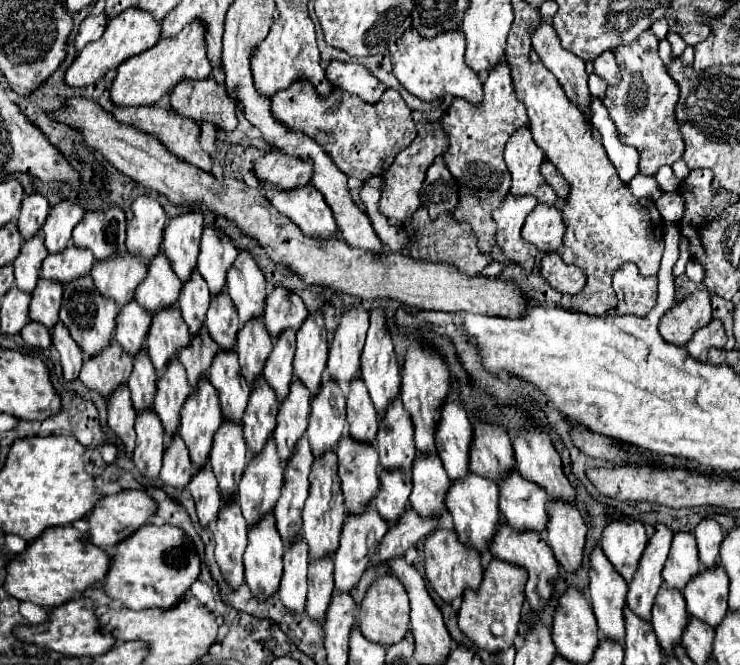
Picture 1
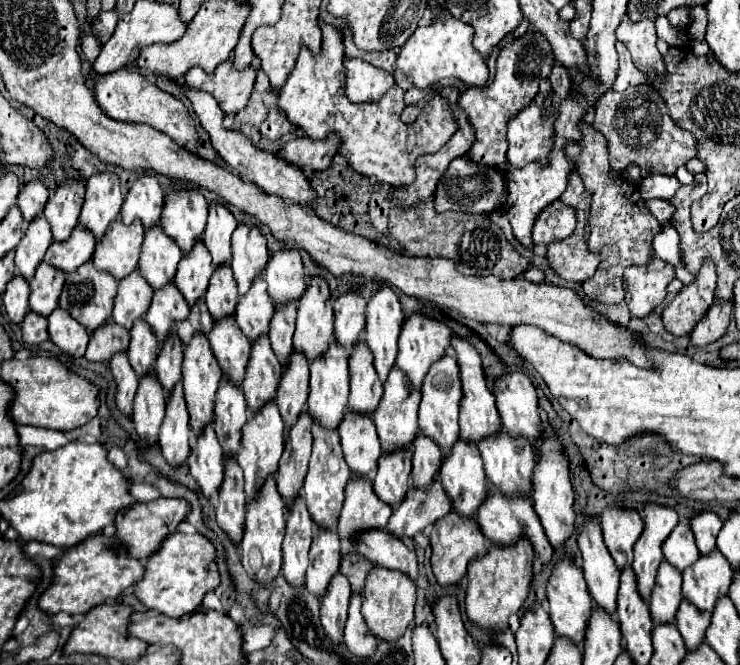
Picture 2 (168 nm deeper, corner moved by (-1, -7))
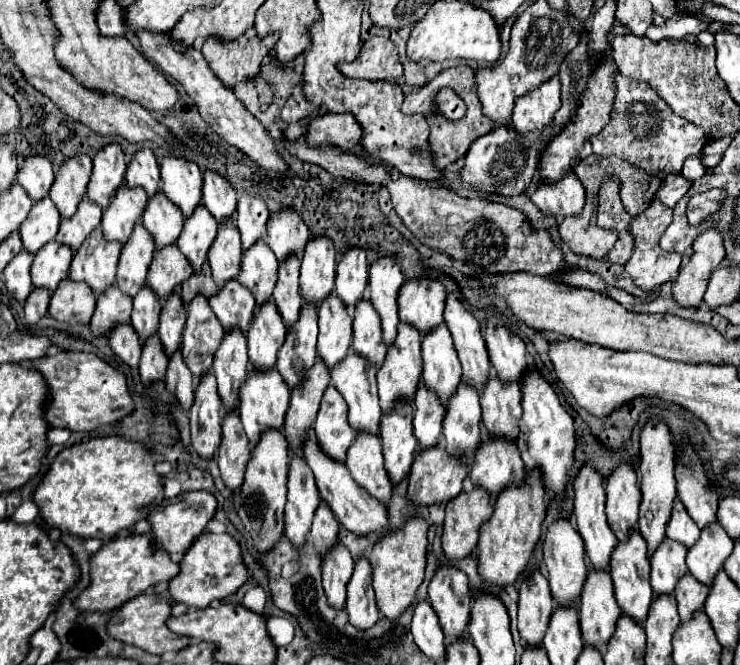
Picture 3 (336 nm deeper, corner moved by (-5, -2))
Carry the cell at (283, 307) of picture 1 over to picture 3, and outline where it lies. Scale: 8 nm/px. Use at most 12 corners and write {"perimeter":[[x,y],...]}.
{"perimeter":[[282,207],[268,219],[266,243],[278,259],[310,239],[300,213]]}

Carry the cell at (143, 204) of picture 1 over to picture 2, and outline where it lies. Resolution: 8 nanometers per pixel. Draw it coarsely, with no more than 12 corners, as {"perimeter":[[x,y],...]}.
{"perimeter":[[154,176],[132,184],[122,206],[130,226],[160,224],[164,192]]}

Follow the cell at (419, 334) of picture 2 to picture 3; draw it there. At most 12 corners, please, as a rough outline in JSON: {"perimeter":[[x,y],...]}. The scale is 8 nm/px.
{"perimeter":[[428,275],[398,291],[400,321],[426,333],[444,321],[446,289]]}

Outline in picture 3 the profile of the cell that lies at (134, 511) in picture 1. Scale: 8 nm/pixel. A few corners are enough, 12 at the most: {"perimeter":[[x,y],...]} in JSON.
{"perimeter":[[190,491],[150,515],[160,549],[182,555],[206,531],[218,501]]}

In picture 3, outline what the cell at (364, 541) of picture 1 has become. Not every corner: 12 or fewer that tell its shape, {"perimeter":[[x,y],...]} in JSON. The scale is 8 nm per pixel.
{"perimeter":[[358,433],[346,467],[370,495],[388,503],[392,481],[380,437]]}

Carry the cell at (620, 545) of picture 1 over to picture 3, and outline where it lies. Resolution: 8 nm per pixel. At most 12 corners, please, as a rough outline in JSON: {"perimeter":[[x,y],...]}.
{"perimeter":[[632,461],[606,481],[606,515],[622,541],[638,523],[640,489]]}

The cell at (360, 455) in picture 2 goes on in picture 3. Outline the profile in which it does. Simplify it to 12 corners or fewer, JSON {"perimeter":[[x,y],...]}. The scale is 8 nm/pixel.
{"perimeter":[[350,351],[332,371],[356,431],[378,433],[378,367]]}

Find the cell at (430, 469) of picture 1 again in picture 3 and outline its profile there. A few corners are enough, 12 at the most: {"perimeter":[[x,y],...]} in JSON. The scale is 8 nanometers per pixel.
{"perimeter":[[420,379],[414,433],[424,449],[440,443],[444,411]]}

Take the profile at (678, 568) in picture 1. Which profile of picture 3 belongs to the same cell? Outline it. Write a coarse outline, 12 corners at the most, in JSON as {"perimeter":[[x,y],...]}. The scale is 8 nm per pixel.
{"perimeter":[[676,499],[666,537],[692,547],[700,527]]}

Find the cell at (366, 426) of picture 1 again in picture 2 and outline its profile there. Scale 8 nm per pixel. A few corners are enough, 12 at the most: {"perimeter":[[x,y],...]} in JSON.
{"perimeter":[[368,348],[350,352],[354,414],[372,416],[382,398]]}

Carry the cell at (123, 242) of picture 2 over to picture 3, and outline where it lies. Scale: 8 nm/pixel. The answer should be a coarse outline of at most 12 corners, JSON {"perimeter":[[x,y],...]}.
{"perimeter":[[120,185],[102,215],[106,239],[126,243],[144,213],[142,187]]}

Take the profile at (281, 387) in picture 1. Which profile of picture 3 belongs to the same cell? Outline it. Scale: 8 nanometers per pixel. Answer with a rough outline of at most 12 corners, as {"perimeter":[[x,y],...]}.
{"perimeter":[[300,259],[278,261],[272,299],[286,325],[298,319]]}

